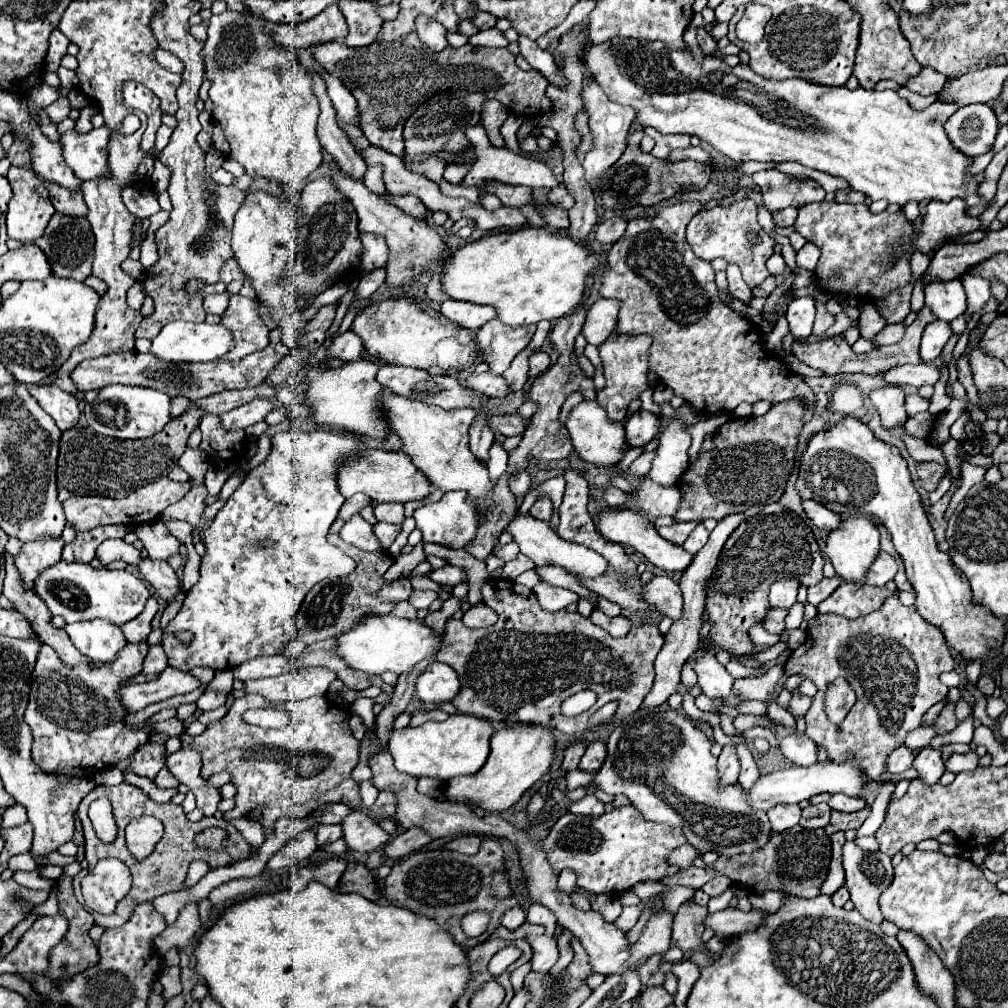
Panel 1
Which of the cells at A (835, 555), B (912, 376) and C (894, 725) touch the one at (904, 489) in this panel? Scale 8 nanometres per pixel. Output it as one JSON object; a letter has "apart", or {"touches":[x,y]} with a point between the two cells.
{"A":{"touches":[857,516]},"B":"apart","C":{"touches":[935,625]}}

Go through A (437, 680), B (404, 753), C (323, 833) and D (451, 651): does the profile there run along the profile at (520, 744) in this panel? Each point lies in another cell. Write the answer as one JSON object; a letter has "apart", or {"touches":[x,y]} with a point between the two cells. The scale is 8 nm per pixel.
{"A":"apart","B":{"touches":[481,766]},"C":"apart","D":{"touches":[532,723]}}

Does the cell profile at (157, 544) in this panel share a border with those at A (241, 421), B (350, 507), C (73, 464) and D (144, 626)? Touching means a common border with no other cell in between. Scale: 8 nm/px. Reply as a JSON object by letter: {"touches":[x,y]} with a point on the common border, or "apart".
{"A":"apart","B":"apart","C":"apart","D":"apart"}

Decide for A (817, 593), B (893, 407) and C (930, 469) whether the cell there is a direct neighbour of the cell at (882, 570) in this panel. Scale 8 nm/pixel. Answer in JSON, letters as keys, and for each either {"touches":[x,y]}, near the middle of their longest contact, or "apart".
{"A":"apart","B":"apart","C":"apart"}

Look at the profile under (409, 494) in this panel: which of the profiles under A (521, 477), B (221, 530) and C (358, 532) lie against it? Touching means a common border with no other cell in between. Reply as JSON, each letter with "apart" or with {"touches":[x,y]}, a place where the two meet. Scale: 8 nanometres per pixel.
{"A":"apart","B":{"touches":[338,471]},"C":"apart"}

